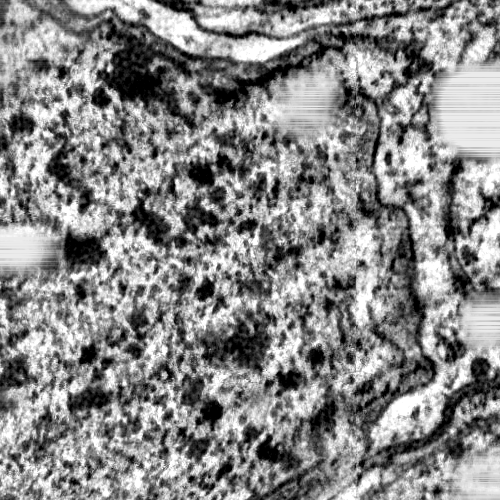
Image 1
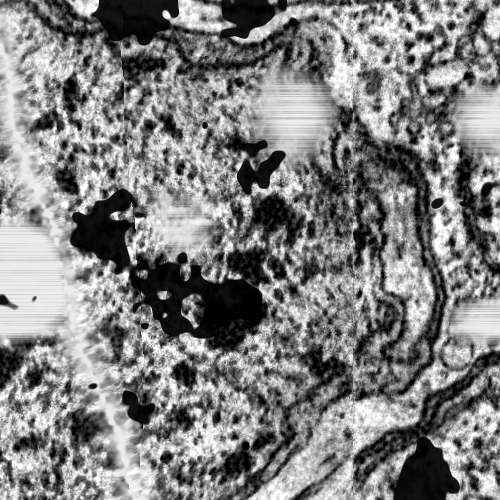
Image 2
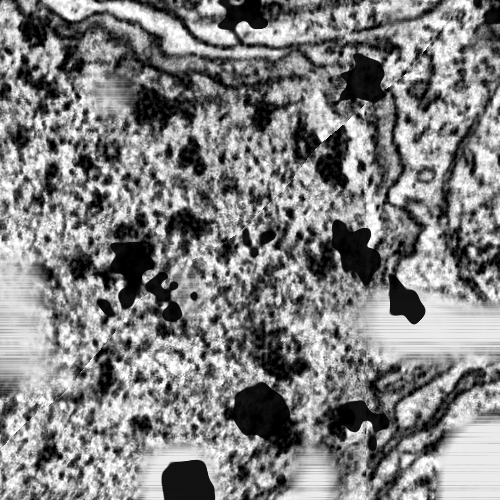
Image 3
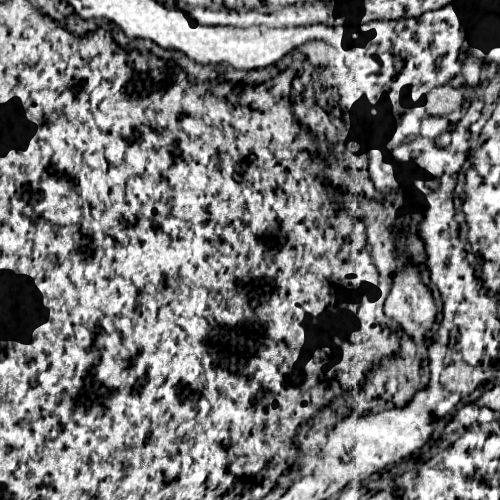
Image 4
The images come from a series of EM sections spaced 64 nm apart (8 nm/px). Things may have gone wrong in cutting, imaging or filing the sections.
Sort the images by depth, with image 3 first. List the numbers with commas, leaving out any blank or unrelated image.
3, 1, 4, 2

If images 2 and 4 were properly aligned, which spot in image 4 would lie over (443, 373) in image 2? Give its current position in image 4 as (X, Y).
(446, 396)

